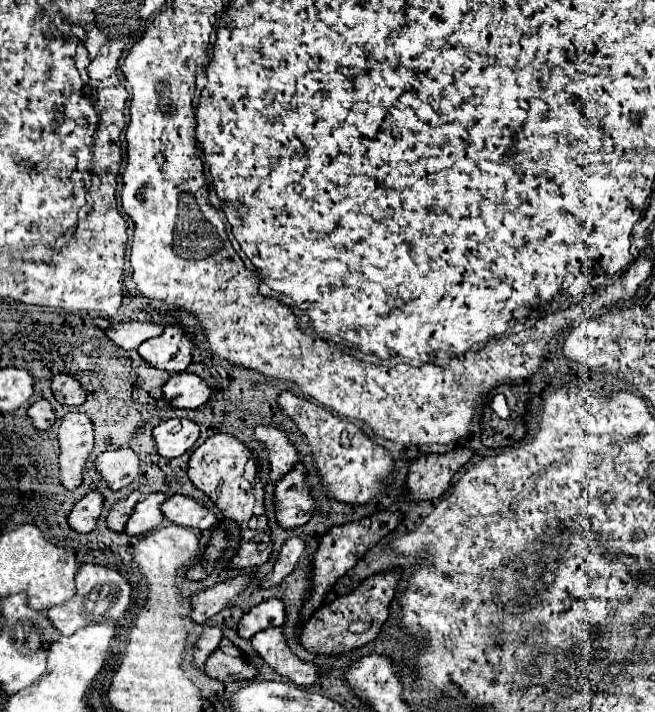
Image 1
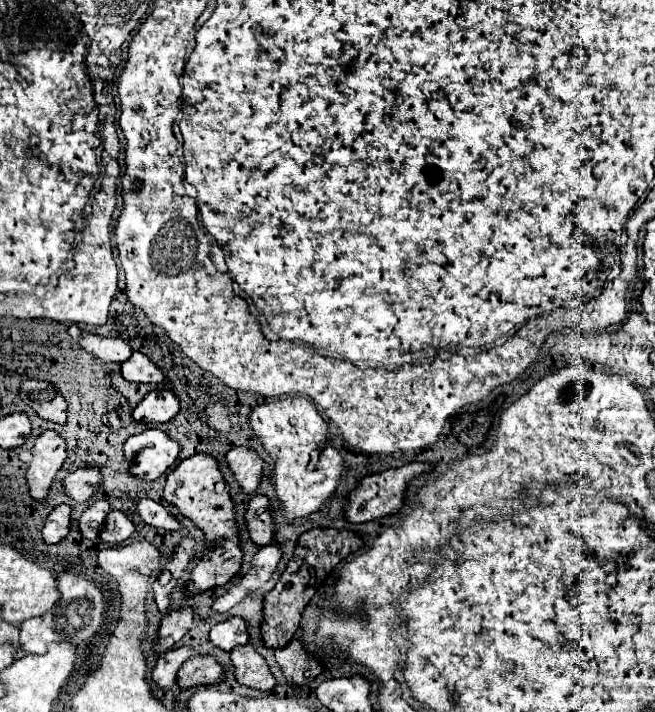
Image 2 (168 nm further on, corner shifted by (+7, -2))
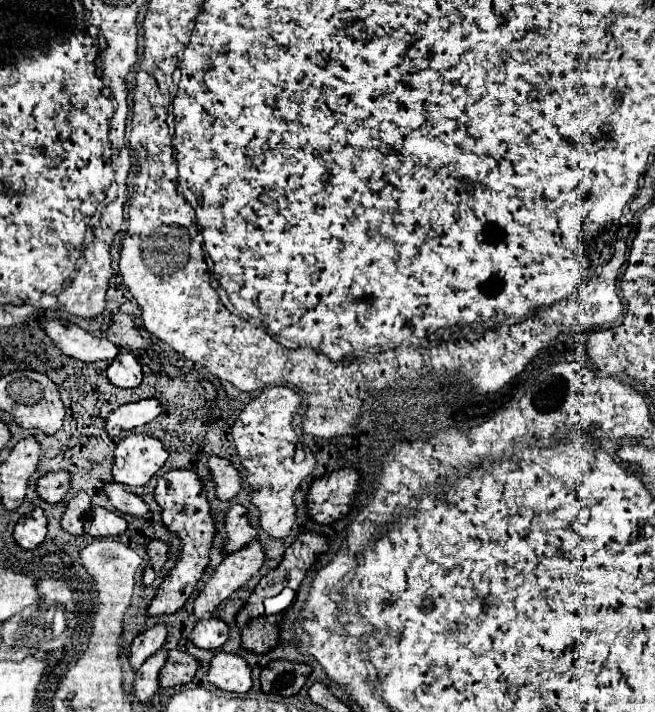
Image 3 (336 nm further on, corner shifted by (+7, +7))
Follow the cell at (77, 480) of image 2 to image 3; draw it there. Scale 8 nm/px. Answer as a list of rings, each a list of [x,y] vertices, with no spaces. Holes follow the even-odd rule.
[[[59,470],[59,472],[51,472],[51,474],[45,474],[37,480],[37,494],[55,504],[55,502],[61,502],[67,492],[69,492],[69,486],[71,486],[71,472],[67,470]]]

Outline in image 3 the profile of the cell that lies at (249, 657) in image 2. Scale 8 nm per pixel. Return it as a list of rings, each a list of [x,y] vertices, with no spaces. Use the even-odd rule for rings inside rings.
[[[219,652],[211,660],[207,678],[217,688],[237,692],[237,694],[245,694],[253,686],[251,666],[239,654],[233,654],[233,652]]]

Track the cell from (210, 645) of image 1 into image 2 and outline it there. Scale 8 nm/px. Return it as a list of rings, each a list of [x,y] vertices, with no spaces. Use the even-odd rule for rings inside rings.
[[[177,647],[173,651],[161,653],[153,665],[151,681],[161,689],[173,689],[175,687],[175,673],[179,671],[181,663],[191,657],[189,647]]]

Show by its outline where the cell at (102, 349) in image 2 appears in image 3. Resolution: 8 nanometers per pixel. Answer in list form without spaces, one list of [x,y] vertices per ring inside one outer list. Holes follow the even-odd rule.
[[[55,318],[51,322],[45,324],[45,332],[49,334],[49,338],[53,338],[59,346],[59,350],[67,356],[73,356],[81,362],[97,362],[97,360],[113,360],[121,348],[113,342],[109,342],[107,338],[97,338],[93,334],[89,334],[87,330]]]

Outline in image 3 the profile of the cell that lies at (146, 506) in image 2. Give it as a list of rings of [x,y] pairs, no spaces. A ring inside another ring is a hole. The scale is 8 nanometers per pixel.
[[[105,484],[105,492],[107,492],[111,504],[115,506],[115,510],[121,514],[145,516],[149,512],[149,504],[141,496],[121,488],[119,484]]]

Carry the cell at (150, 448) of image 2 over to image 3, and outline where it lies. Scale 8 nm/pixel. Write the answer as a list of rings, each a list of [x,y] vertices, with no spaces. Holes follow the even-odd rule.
[[[145,432],[143,434],[129,434],[115,448],[113,478],[115,478],[115,482],[125,484],[125,486],[145,486],[155,476],[155,472],[165,464],[167,456],[169,456],[169,452],[165,450],[165,446],[159,438],[149,436]]]

